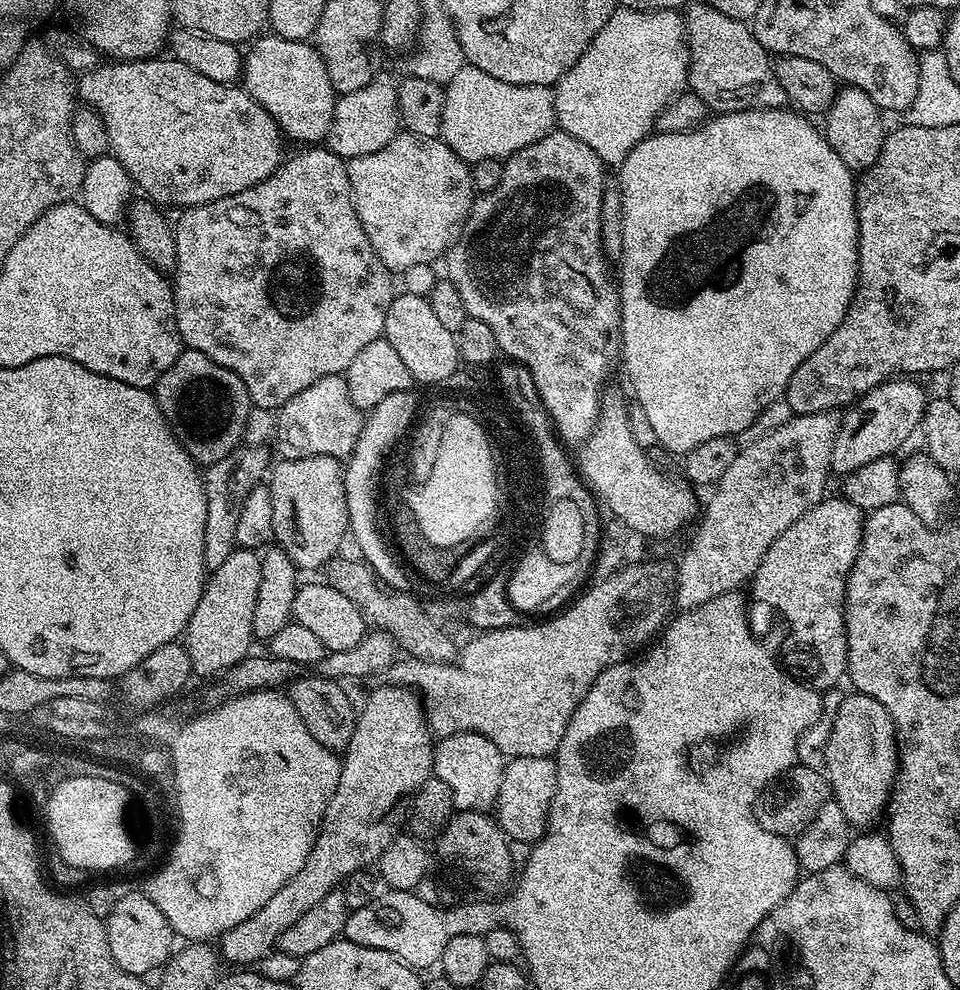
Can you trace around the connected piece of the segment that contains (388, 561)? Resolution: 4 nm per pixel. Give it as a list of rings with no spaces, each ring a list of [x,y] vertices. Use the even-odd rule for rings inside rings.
[[[398,391],[384,398],[378,406],[372,408],[365,417],[363,430],[355,448],[347,457],[344,470],[344,485],[347,494],[347,516],[349,535],[354,538],[361,554],[361,559],[372,569],[379,581],[389,589],[402,592],[407,589],[408,578],[401,566],[396,562],[397,557],[388,550],[380,532],[378,522],[378,504],[376,488],[378,478],[386,458],[386,454],[405,437],[417,417],[418,402],[415,391]]]

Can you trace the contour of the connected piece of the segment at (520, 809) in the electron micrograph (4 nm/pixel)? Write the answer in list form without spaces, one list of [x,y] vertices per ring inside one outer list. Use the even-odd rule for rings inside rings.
[[[511,757],[504,765],[502,790],[496,799],[494,819],[509,840],[534,845],[546,834],[548,811],[556,789],[556,762],[553,757]]]

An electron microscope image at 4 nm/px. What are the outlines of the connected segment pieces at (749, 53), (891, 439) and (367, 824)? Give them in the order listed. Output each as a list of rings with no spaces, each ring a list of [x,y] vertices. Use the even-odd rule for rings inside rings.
[[[706,2],[692,4],[683,13],[684,35],[688,38],[688,82],[687,87],[706,104],[713,113],[741,112],[747,108],[782,108],[789,98],[776,77],[774,60],[758,42],[751,27],[743,20],[735,20],[722,10],[714,10]]]
[[[893,378],[885,380],[884,383],[878,385],[865,392],[859,400],[855,401],[843,413],[842,419],[839,421],[836,437],[834,438],[834,450],[832,451],[832,472],[837,477],[843,478],[849,472],[858,470],[862,466],[866,466],[866,462],[874,462],[883,456],[892,456],[896,451],[907,442],[920,427],[920,422],[924,418],[924,407],[928,405],[930,399],[929,393],[924,393],[924,388],[919,384],[916,378]]]
[[[385,683],[384,688],[376,688],[368,696],[368,701],[358,708],[354,738],[350,738],[348,747],[342,756],[340,777],[336,792],[324,811],[320,823],[320,833],[316,835],[314,846],[298,874],[258,910],[258,914],[250,914],[246,922],[238,922],[224,935],[219,937],[218,952],[232,963],[232,966],[252,966],[255,960],[260,960],[268,951],[275,949],[279,936],[284,930],[294,926],[308,910],[326,898],[326,894],[339,889],[348,876],[355,872],[375,865],[380,855],[394,842],[396,836],[401,835],[406,817],[410,812],[408,799],[415,796],[416,791],[433,775],[432,758],[434,755],[434,737],[428,729],[428,722],[424,714],[424,705],[407,687]]]

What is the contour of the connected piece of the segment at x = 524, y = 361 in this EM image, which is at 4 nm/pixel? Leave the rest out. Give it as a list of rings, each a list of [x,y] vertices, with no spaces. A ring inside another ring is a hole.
[[[559,130],[547,132],[538,142],[518,150],[513,156],[503,161],[504,169],[498,186],[489,192],[481,192],[473,199],[472,208],[464,217],[458,228],[458,235],[446,253],[448,260],[447,279],[454,282],[458,294],[462,294],[462,302],[466,306],[469,317],[478,322],[486,322],[490,326],[496,339],[496,347],[504,352],[509,361],[515,362],[525,373],[532,375],[532,384],[536,387],[539,403],[551,417],[555,431],[561,441],[579,445],[588,439],[596,419],[600,417],[600,402],[605,391],[604,383],[612,372],[612,367],[617,367],[622,356],[620,346],[620,289],[614,283],[614,276],[608,273],[610,267],[600,246],[600,231],[602,230],[602,194],[606,183],[606,165],[586,146],[586,142],[578,142],[570,134]]]

